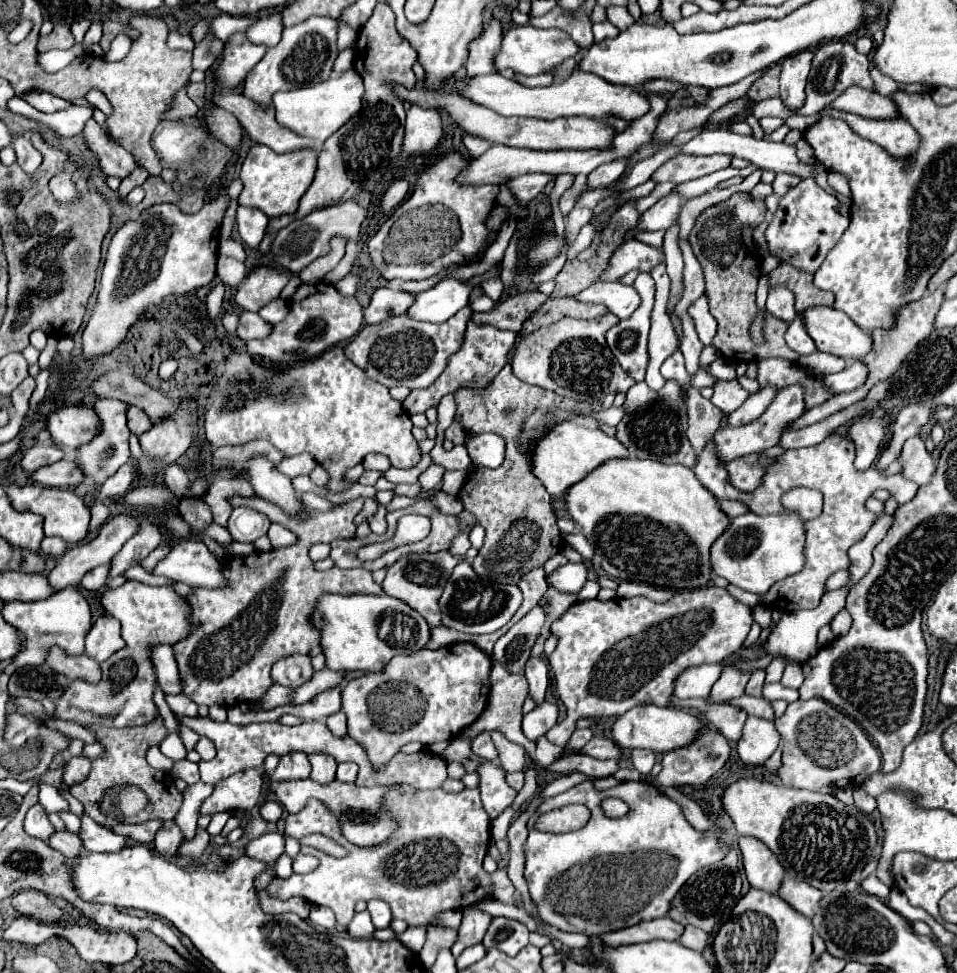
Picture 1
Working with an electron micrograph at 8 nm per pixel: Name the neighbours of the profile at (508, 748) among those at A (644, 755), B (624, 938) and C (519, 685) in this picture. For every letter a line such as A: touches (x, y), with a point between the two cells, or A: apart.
A: apart
B: apart
C: touches (512, 741)

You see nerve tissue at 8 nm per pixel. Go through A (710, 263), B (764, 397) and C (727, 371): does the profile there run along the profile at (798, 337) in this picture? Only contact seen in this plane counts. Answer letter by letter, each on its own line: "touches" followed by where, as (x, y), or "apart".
A: touches (787, 343)
B: apart
C: apart

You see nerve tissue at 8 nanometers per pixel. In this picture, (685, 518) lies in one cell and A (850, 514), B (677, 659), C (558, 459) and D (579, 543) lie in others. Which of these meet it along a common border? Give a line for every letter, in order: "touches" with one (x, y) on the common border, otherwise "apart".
A: touches (704, 486)
B: touches (694, 588)
C: touches (591, 471)
D: touches (588, 541)

